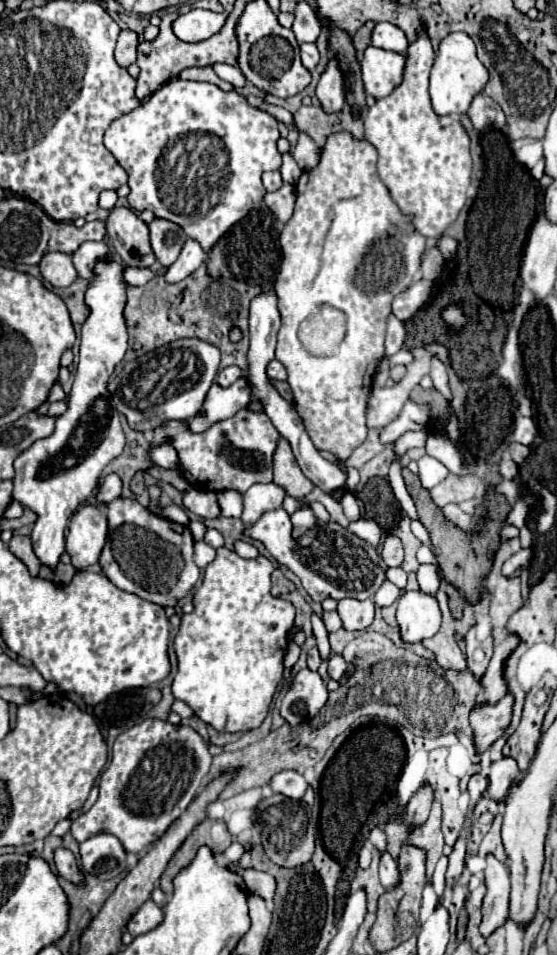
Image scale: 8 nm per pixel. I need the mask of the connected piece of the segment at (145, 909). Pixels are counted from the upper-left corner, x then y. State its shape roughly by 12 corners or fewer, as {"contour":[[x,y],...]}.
{"contour":[[152,899],[136,911],[128,933],[138,937],[152,931],[164,917]]}

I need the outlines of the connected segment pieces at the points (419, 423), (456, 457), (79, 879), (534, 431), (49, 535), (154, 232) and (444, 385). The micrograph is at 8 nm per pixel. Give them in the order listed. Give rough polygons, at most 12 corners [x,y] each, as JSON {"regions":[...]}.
{"regions":[[[408,401],[400,417],[380,431],[390,445],[406,431],[422,431],[428,409]],[[430,435],[426,453],[454,475],[468,475],[460,451],[442,435]],[[56,851],[56,871],[70,883],[84,883],[72,851]],[[528,417],[514,423],[514,441],[530,445],[538,427]],[[98,263],[56,431],[14,461],[56,569],[70,515],[124,449],[106,383],[128,341],[122,269]],[[166,219],[150,223],[156,261],[170,267],[178,259],[186,233]],[[432,355],[430,377],[434,387],[450,399],[444,363]]]}

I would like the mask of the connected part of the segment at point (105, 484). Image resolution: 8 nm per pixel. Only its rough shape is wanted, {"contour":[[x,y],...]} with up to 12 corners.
{"contour":[[108,473],[100,481],[96,501],[106,505],[122,495],[122,479]]}

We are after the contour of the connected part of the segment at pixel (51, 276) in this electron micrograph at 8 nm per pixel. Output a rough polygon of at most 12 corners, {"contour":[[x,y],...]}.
{"contour":[[50,251],[38,263],[54,287],[68,287],[78,275],[72,257]]}

